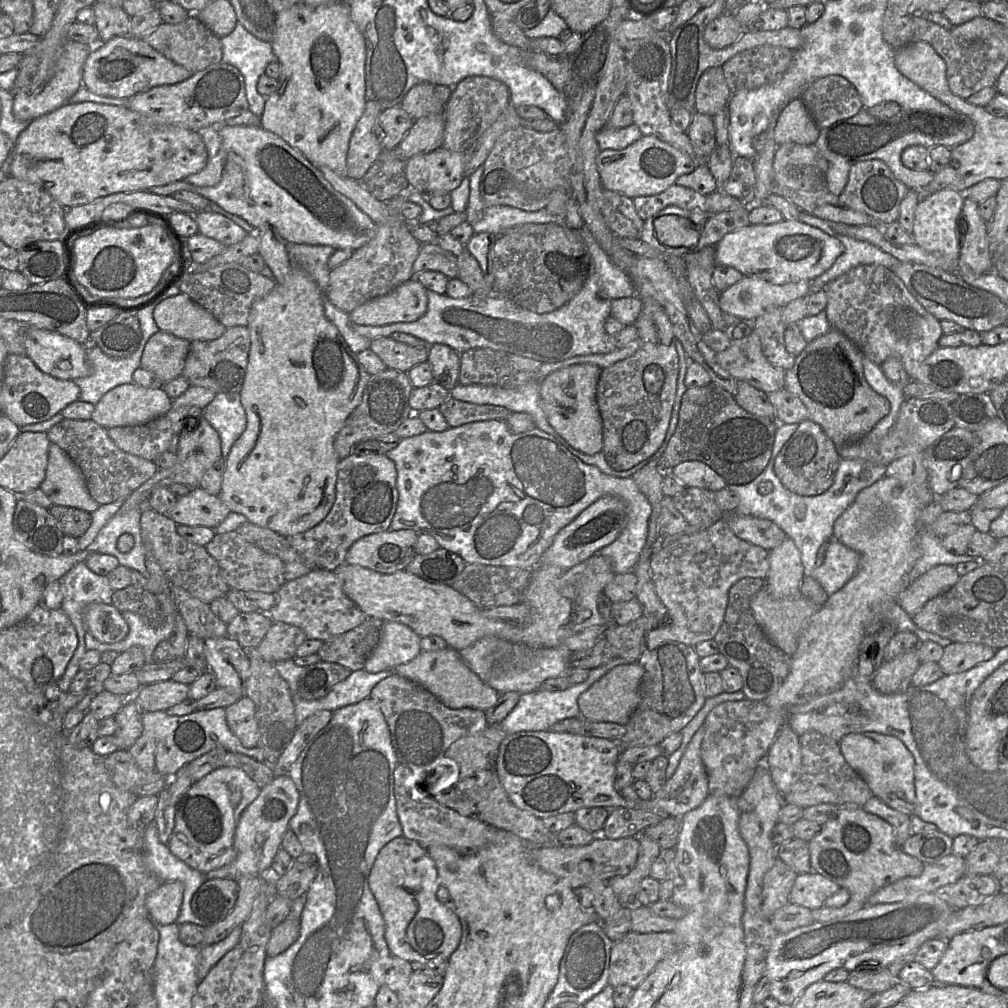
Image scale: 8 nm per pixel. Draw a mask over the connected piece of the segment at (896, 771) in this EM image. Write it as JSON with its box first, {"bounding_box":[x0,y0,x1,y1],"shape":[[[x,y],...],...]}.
{"bounding_box":[840,732,917,815],"shape":[[[877,732],[852,733],[841,739],[840,749],[847,763],[866,781],[874,797],[892,809],[914,815],[917,806],[915,759],[899,738]]]}

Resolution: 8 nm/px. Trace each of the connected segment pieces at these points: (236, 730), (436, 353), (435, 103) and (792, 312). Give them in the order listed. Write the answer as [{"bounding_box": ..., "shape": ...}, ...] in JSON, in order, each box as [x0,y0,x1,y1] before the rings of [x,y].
[{"bounding_box":[225,695,260,748],"shape":[[[243,695],[237,702],[225,708],[226,722],[232,733],[246,748],[259,746],[260,732],[253,701]]]},{"bounding_box":[427,343,460,390],"shape":[[[435,343],[429,347],[427,362],[431,366],[433,382],[448,390],[458,383],[460,354],[445,344]]]},{"bounding_box":[400,83,451,121],"shape":[[[419,83],[407,92],[400,105],[416,121],[424,116],[443,112],[450,95],[451,87]]]},{"bounding_box":[719,276,810,326],"shape":[[[744,276],[719,294],[719,307],[724,313],[734,315],[742,321],[753,321],[775,307],[782,307],[782,319],[786,326],[789,326],[807,315],[806,296],[810,293],[810,282],[810,280],[802,280],[776,285],[758,277]]]}]

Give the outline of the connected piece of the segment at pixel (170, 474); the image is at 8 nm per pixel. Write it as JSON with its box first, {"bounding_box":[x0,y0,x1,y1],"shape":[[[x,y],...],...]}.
{"bounding_box":[119,417,222,513],"shape":[[[201,417],[197,428],[193,432],[182,431],[179,435],[178,449],[175,464],[166,469],[158,469],[156,473],[138,487],[119,509],[119,513],[126,513],[138,508],[144,501],[148,501],[150,495],[158,487],[169,487],[173,484],[184,484],[190,487],[199,487],[205,472],[211,468],[222,456],[221,440],[217,431],[210,423]]]}

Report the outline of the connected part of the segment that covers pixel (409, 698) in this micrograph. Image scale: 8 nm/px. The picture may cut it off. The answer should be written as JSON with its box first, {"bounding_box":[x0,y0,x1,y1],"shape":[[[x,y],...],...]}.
{"bounding_box":[370,673,490,791],"shape":[[[395,673],[377,684],[370,698],[385,717],[398,764],[412,769],[412,777],[418,786],[422,785],[423,791],[431,789],[434,778],[443,776],[445,765],[441,762],[449,762],[444,754],[455,741],[475,735],[490,725],[484,711],[450,709],[422,686]]]}

